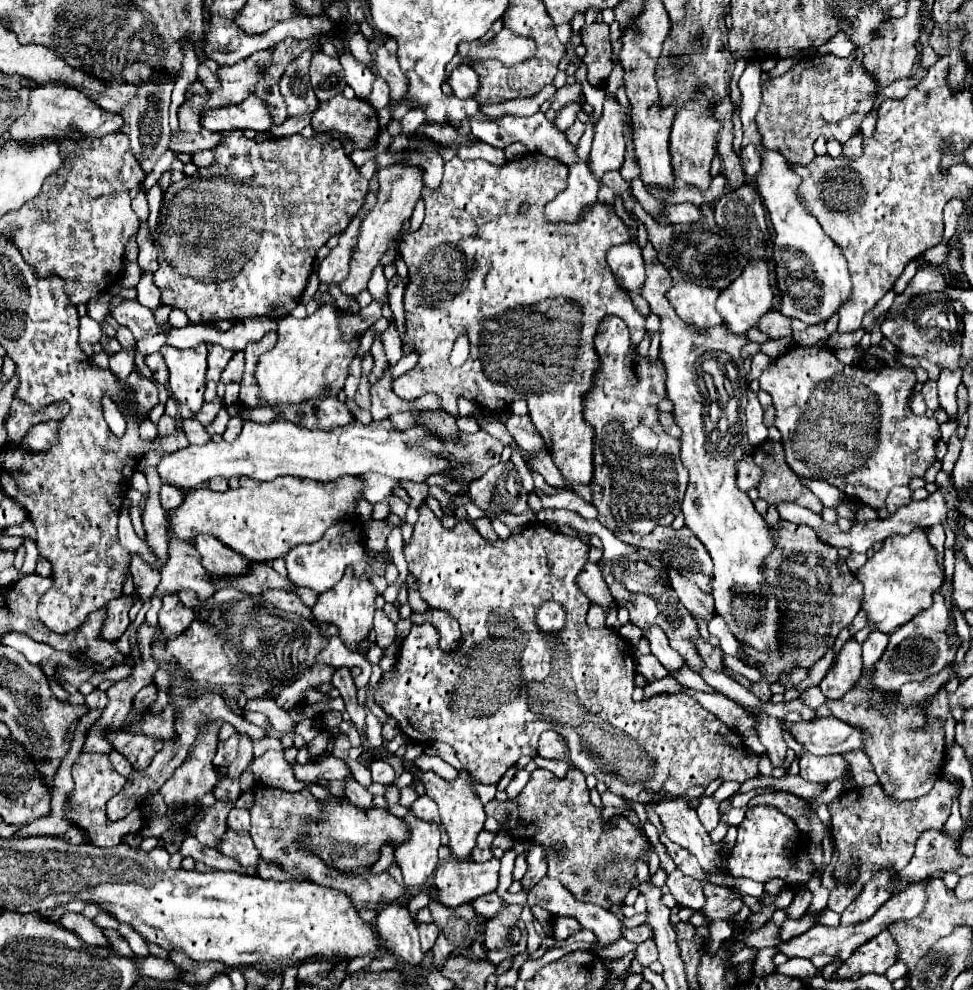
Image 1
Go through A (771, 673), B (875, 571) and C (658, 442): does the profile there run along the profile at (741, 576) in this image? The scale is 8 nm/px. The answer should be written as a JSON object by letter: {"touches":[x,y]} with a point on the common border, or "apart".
{"A":{"touches":[778,616]},"B":"apart","C":{"touches":[687,473]}}

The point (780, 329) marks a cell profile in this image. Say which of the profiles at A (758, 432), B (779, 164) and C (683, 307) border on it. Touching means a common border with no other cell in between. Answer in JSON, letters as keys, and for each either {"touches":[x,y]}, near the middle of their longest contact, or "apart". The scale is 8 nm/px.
{"A":"apart","B":{"touches":[782,313]},"C":"apart"}

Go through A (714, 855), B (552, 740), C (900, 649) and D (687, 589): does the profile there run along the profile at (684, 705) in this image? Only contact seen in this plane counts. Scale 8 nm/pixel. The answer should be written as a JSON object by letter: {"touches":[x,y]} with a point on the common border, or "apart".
{"A":{"touches":[668,796]},"B":{"touches":[561,737]},"C":"apart","D":"apart"}

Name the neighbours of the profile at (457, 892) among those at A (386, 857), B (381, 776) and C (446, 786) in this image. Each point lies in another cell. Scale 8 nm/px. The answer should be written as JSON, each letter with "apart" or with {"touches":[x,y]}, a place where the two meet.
{"A":"apart","B":"apart","C":{"touches":[460,860]}}

